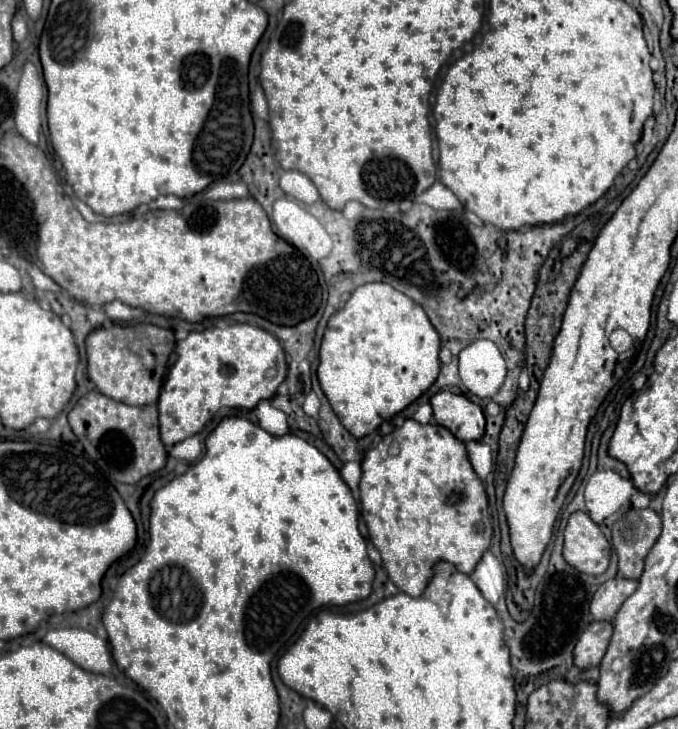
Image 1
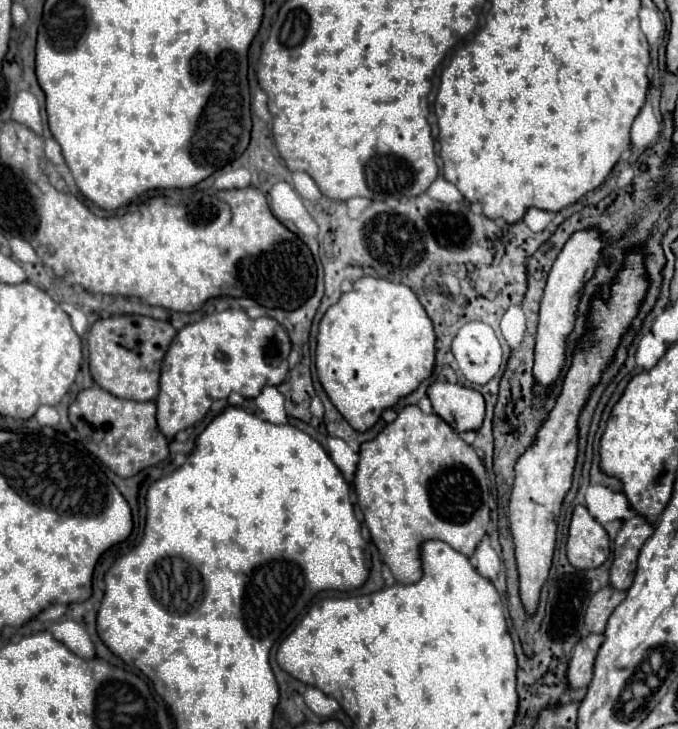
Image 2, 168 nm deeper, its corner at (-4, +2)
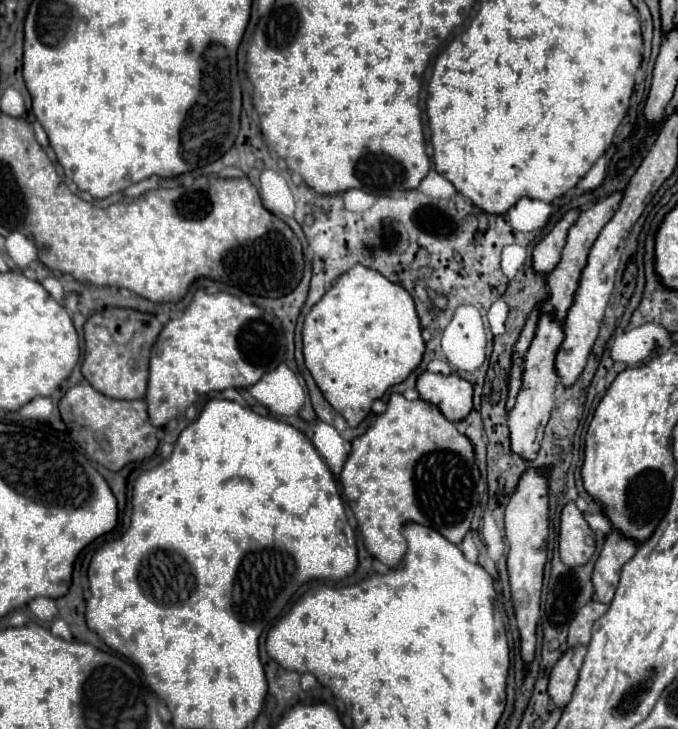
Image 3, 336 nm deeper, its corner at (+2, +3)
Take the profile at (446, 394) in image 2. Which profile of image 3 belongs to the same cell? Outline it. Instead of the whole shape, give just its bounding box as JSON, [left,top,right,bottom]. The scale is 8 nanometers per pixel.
[417,371,473,423]

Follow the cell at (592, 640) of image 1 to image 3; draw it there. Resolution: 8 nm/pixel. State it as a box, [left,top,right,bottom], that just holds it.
[549,645,587,707]

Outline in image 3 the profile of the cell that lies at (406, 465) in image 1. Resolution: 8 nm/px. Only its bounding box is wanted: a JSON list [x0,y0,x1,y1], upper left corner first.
[341,393,479,569]

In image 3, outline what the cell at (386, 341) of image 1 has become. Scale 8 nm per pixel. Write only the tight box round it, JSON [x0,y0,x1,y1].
[303,265,425,427]

